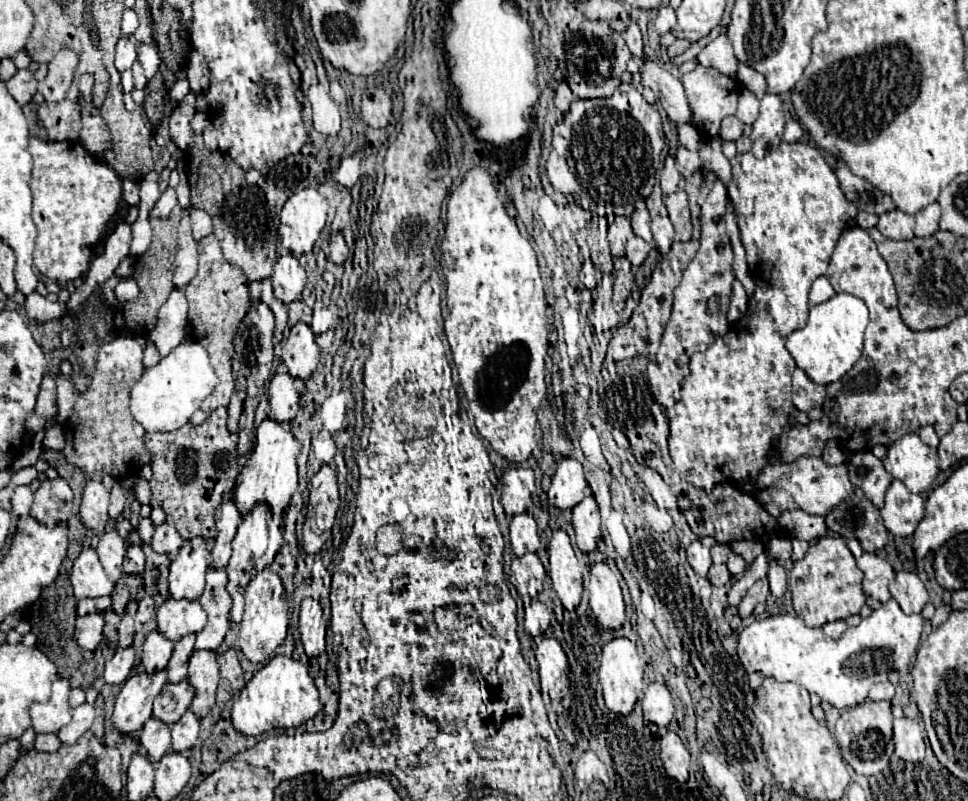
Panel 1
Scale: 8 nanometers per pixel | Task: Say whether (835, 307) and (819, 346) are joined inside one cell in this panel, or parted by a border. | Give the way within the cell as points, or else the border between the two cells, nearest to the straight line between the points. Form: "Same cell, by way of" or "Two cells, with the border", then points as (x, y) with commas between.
Same cell, by way of (827, 327)

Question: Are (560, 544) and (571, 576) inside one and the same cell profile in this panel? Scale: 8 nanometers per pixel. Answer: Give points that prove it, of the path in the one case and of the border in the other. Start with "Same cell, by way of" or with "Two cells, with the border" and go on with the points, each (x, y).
Same cell, by way of (563, 561)

